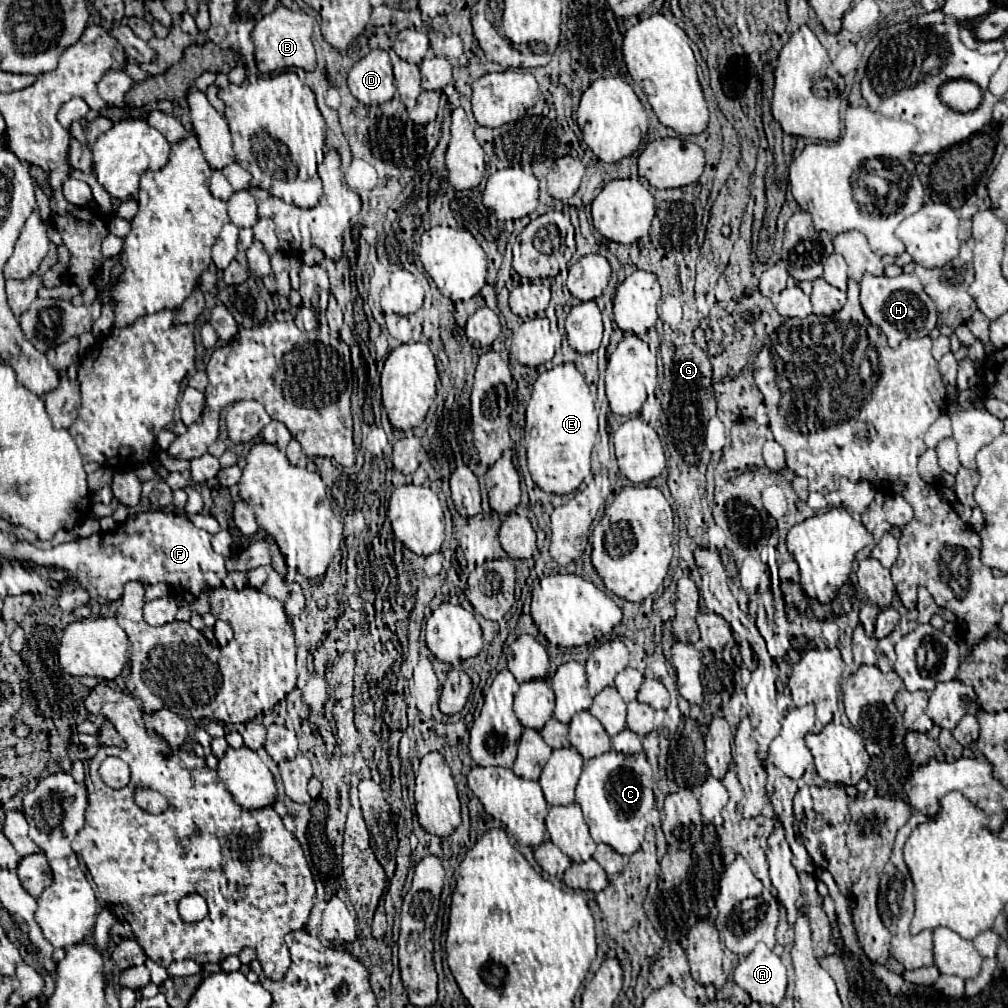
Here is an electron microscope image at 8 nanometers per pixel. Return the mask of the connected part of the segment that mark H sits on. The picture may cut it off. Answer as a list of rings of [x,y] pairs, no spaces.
[[[864,274],[860,280],[860,304],[870,322],[886,334],[892,348],[896,348],[904,338],[922,338],[936,328],[936,304],[912,274],[900,274],[896,278]]]

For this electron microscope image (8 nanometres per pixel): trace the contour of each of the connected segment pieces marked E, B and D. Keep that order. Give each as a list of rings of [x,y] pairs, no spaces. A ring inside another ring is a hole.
[[[572,362],[554,366],[536,378],[526,408],[526,428],[530,430],[526,434],[526,450],[532,480],[544,492],[574,492],[590,474],[590,452],[598,434],[598,414],[590,388]]]
[[[278,6],[272,14],[264,16],[252,30],[258,70],[262,74],[272,74],[288,68],[302,68],[306,72],[312,72],[316,68],[316,52],[312,44],[312,28],[315,25],[315,19],[304,11],[292,12],[286,6]]]
[[[372,50],[356,62],[348,74],[348,88],[364,106],[378,106],[392,100],[396,82],[388,52]]]

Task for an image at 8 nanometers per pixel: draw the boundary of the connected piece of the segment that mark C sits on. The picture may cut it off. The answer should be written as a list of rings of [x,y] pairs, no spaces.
[[[610,750],[606,754],[590,758],[576,786],[576,802],[582,806],[584,820],[594,842],[604,842],[624,856],[636,852],[644,840],[648,826],[646,814],[654,808],[652,786],[652,766],[644,752],[622,754]]]

